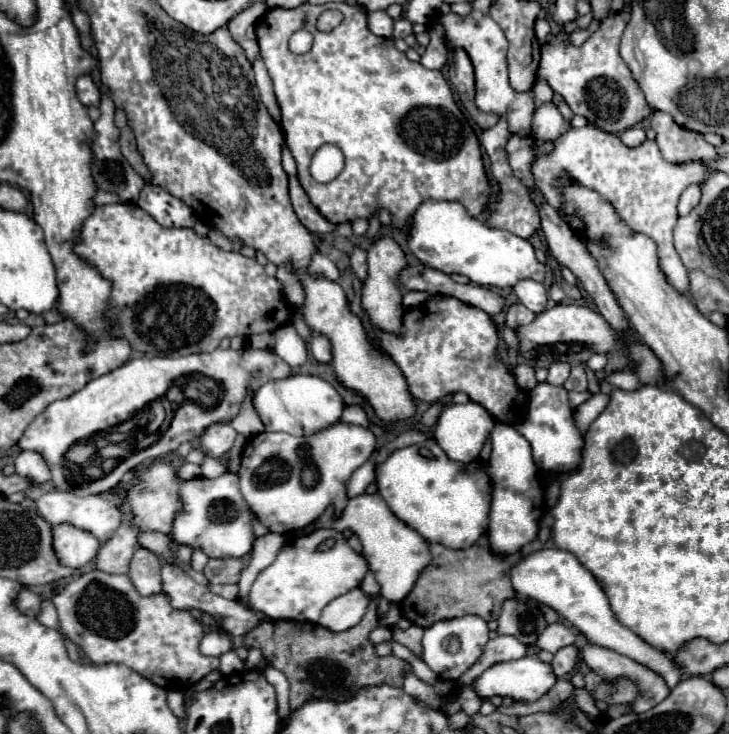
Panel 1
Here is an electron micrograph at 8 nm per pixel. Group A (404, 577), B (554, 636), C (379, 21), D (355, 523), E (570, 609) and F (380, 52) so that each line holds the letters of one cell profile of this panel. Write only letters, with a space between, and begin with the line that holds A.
A D
B
C
E
F

